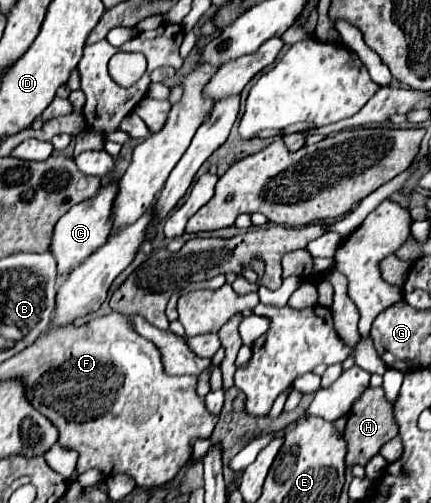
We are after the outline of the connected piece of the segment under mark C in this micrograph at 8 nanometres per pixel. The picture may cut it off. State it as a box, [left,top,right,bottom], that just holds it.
[50,184,116,276]

